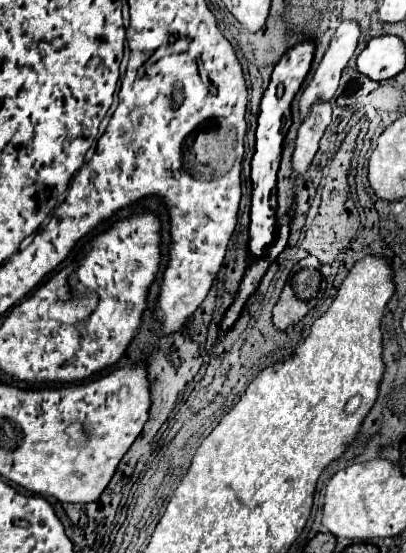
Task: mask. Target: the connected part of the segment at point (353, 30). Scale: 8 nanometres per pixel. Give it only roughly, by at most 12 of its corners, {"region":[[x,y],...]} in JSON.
{"region":[[357,20],[337,28],[315,78],[301,94],[311,104],[333,98],[361,38]]}

